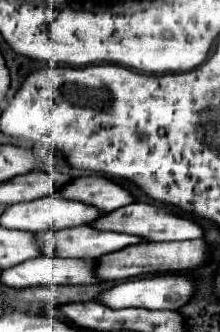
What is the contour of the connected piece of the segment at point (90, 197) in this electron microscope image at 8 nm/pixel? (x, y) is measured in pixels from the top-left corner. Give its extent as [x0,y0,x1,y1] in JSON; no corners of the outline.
[62,174,136,212]

